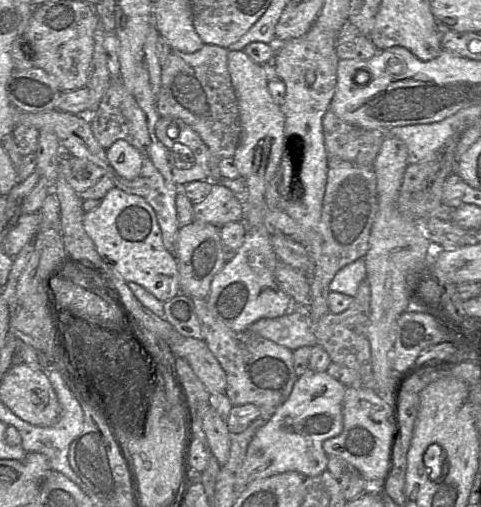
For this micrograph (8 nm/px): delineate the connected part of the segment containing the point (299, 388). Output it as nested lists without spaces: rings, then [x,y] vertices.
[[[307,369],[297,379],[288,399],[258,428],[249,443],[245,457],[248,483],[287,471],[296,471],[305,477],[314,477],[326,471],[329,457],[323,449],[323,443],[340,435],[343,430],[346,388],[326,371]]]

